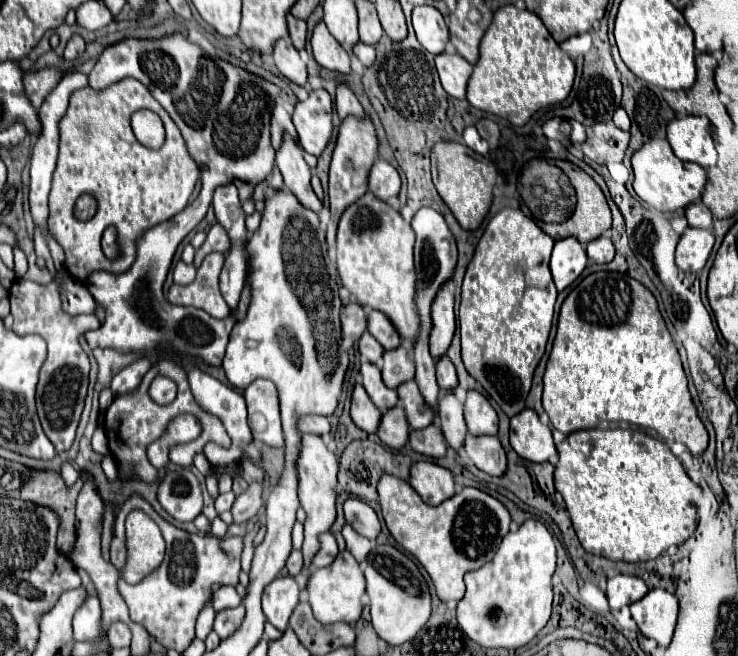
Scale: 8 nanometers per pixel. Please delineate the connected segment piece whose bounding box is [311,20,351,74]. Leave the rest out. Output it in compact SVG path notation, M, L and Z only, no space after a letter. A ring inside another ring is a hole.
M317 22L317 26L313 28L313 36L311 36L311 46L313 46L313 56L315 60L327 68L327 70L337 70L347 74L349 68L349 54L343 52L343 48L339 48L339 42L331 36L331 32L327 32L327 26L321 22Z

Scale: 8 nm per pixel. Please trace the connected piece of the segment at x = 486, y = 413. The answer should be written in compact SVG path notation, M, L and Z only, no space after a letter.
M475 390L467 392L465 422L471 436L497 436L499 418L489 400Z

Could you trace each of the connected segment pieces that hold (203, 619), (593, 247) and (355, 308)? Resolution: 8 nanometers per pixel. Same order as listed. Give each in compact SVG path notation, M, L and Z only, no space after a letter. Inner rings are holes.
M207 604L205 610L201 610L201 614L197 618L197 632L195 632L197 638L201 638L201 640L207 638L207 634L213 630L213 618L215 618L215 612L213 612L211 604Z
M607 234L599 236L597 240L589 242L587 246L587 256L595 262L595 264L605 264L605 262L611 262L613 256L615 256L615 248L613 248L613 242Z
M347 304L345 306L345 316L341 318L343 322L343 334L351 334L359 338L367 330L367 312L361 304Z

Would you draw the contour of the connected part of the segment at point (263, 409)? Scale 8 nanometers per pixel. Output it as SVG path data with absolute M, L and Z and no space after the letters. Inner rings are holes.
M255 380L245 388L245 400L249 410L249 426L255 440L267 446L283 448L283 430L279 414L279 394L271 380Z

